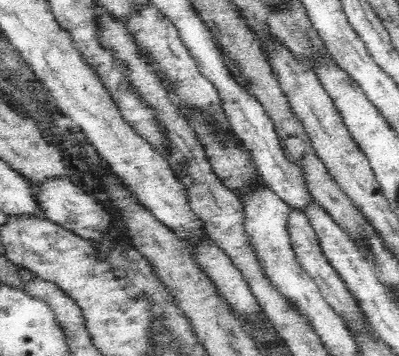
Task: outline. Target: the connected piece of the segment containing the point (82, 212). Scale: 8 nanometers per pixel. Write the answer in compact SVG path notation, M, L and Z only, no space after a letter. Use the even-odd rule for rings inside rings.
M68 177L66 178L46 178L36 184L30 182L30 189L34 195L34 201L38 205L37 215L47 218L60 226L71 230L74 234L87 240L96 242L104 232L108 232L110 227L110 214L92 196L84 193L80 187L74 185Z

